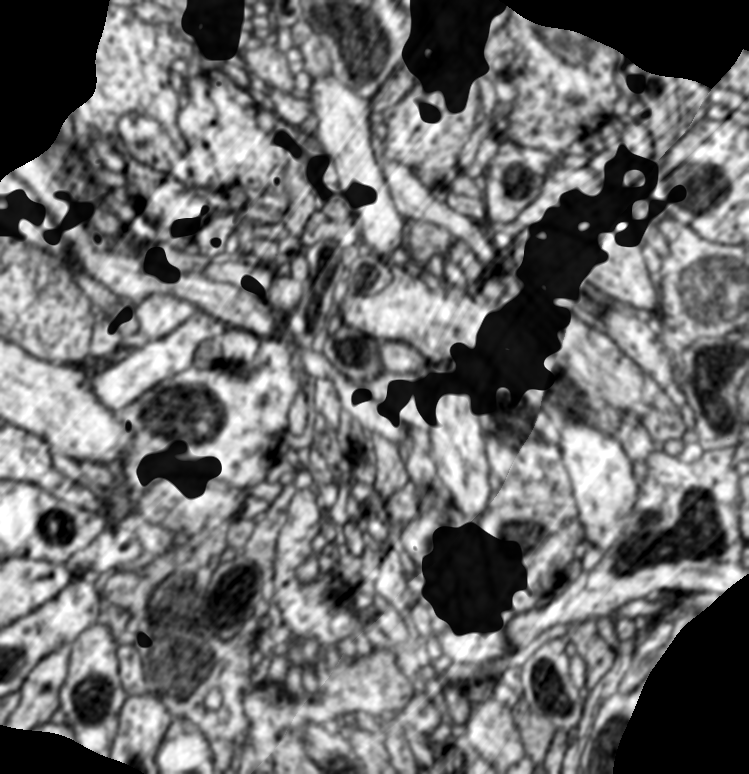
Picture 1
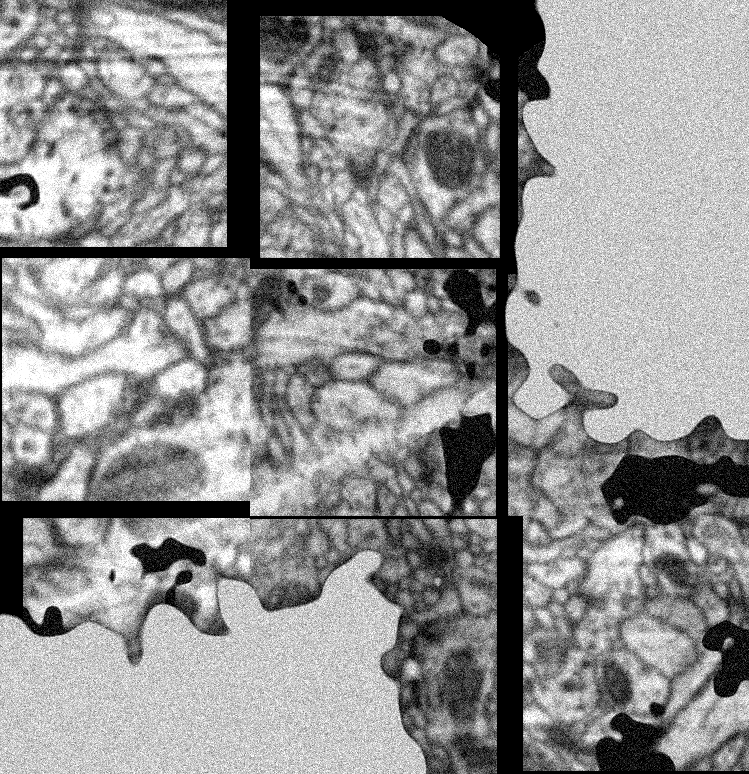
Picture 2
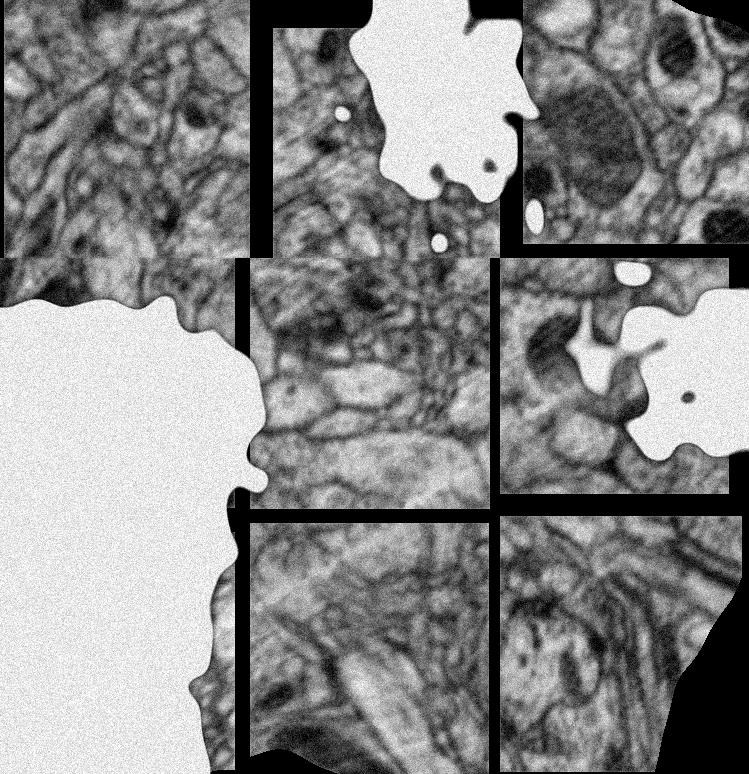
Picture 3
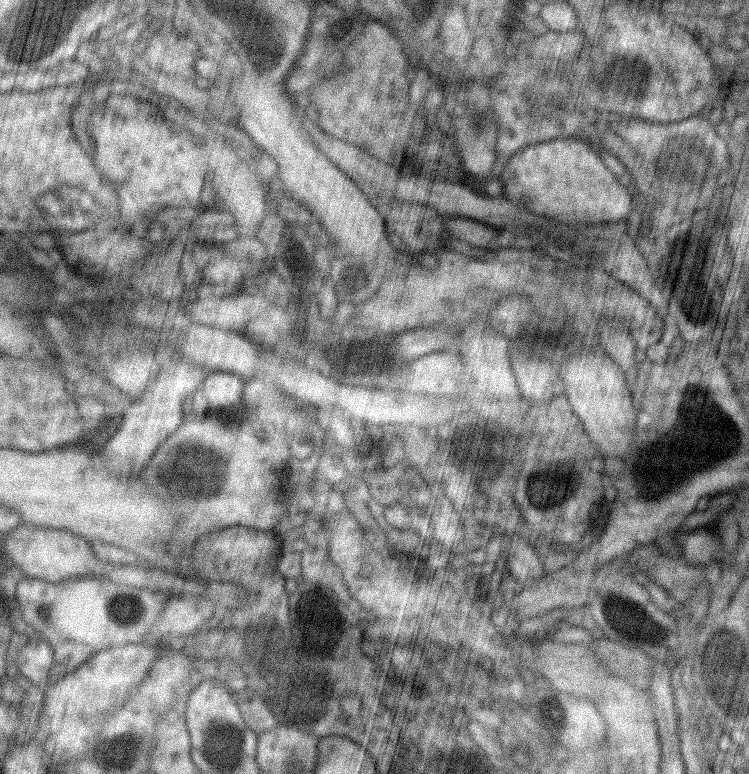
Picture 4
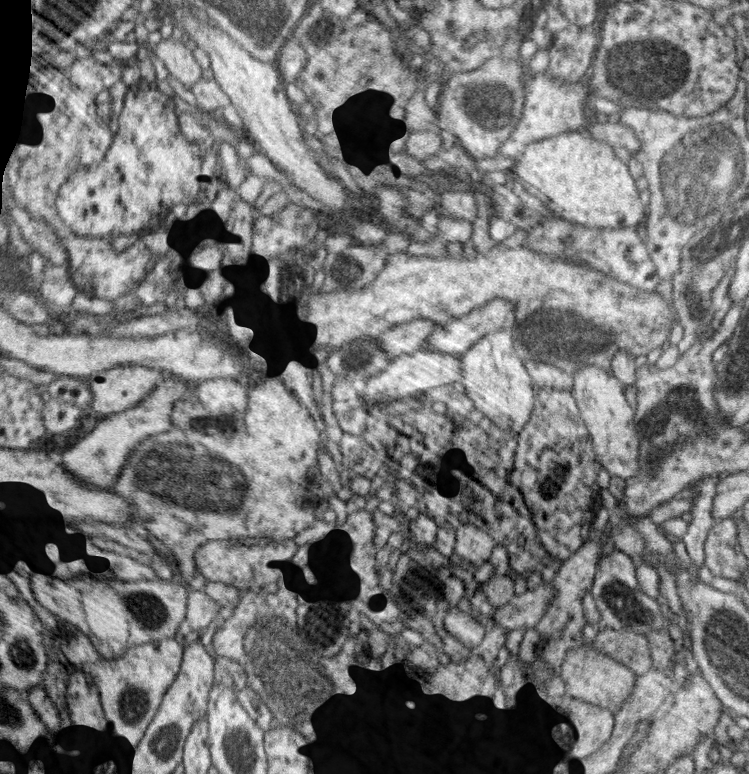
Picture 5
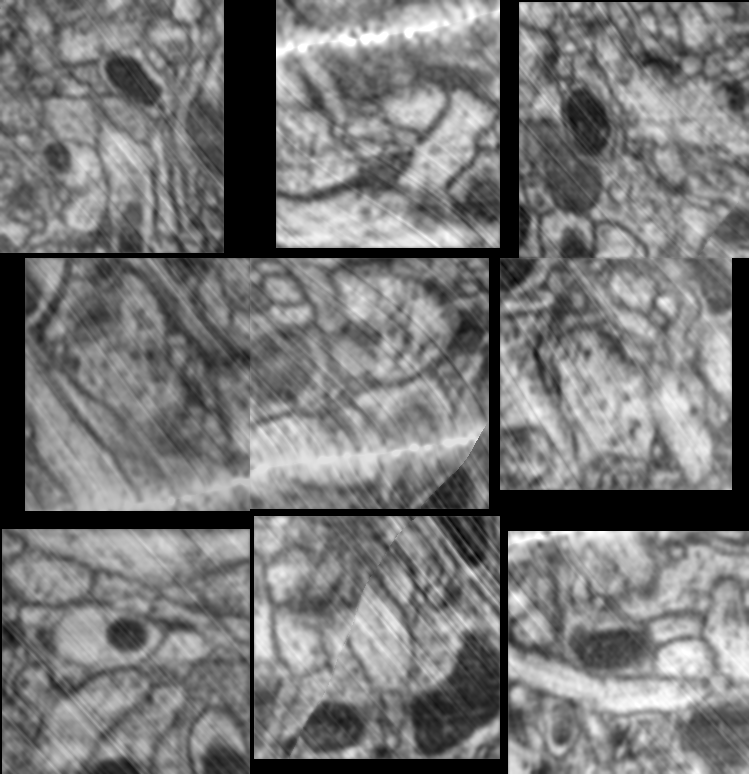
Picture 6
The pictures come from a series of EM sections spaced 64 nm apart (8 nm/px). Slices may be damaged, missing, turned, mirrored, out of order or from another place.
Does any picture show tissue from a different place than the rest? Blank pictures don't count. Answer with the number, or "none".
none

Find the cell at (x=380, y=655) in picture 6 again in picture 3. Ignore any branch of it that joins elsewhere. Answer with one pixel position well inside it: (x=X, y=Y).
(x=111, y=267)

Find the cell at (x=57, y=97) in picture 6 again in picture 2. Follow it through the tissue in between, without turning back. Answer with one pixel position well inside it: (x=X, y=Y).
(x=662, y=646)

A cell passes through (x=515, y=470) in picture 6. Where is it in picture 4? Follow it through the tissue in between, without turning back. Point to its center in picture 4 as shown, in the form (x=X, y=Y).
(x=71, y=210)

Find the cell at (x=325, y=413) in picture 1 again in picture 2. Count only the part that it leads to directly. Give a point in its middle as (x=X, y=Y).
(x=300, y=390)

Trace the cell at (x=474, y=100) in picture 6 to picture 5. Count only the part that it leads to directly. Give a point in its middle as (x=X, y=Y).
(x=92, y=462)

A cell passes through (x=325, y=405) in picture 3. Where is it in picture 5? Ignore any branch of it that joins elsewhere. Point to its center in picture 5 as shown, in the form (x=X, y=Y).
(x=458, y=338)

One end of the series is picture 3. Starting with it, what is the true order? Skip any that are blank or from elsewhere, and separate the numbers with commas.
3, 2, 5, 1, 4, 6

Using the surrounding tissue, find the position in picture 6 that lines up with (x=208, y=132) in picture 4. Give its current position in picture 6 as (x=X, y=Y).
(x=664, y=375)

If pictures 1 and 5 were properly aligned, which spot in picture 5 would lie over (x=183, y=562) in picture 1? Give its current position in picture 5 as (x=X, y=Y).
(x=265, y=610)

